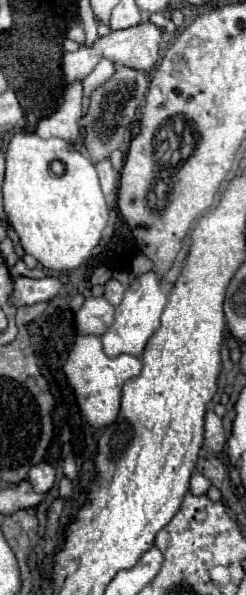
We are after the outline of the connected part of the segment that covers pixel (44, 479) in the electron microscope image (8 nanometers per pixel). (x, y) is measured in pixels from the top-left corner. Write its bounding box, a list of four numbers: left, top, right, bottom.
[28,462,56,494]

